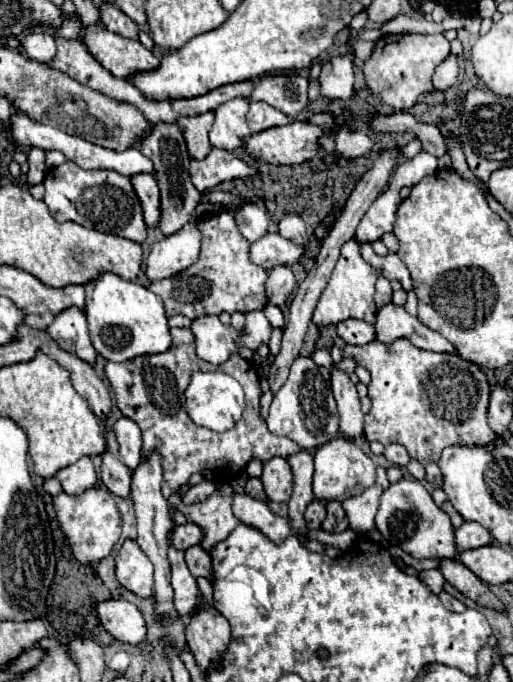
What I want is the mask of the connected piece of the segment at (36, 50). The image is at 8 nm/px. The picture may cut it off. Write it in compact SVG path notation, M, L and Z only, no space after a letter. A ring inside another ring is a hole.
M33 31L21 39L21 45L29 59L39 63L49 63L55 57L55 39L47 31Z

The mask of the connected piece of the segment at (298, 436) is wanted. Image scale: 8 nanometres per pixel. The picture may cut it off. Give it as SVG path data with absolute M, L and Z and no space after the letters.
M297 357L291 365L289 379L273 397L267 427L275 435L285 435L301 449L317 449L339 433L339 413L329 385L329 369L315 365L309 357Z

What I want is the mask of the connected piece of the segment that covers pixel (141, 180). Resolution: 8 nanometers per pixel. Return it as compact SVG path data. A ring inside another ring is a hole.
M131 175L131 183L135 193L139 195L145 223L149 227L157 227L159 223L159 187L153 175Z

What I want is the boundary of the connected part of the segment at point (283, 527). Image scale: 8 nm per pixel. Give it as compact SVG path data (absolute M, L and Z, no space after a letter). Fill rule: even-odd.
M245 493L233 495L233 513L241 523L247 523L247 525L263 531L273 543L281 543L285 537L289 537L293 533L287 519L275 515L265 501L251 499Z

